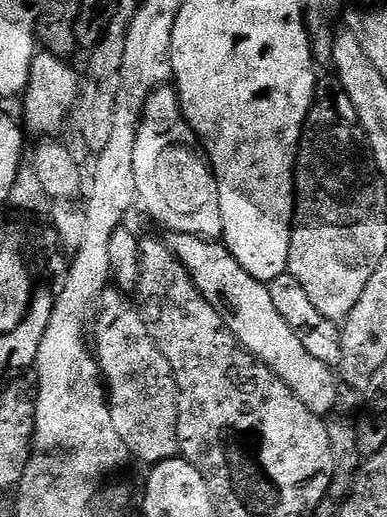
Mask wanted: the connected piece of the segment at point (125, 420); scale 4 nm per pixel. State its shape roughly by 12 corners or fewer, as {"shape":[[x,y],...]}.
{"shape":[[107,289],[92,353],[127,451],[179,457],[178,385],[135,303]]}

